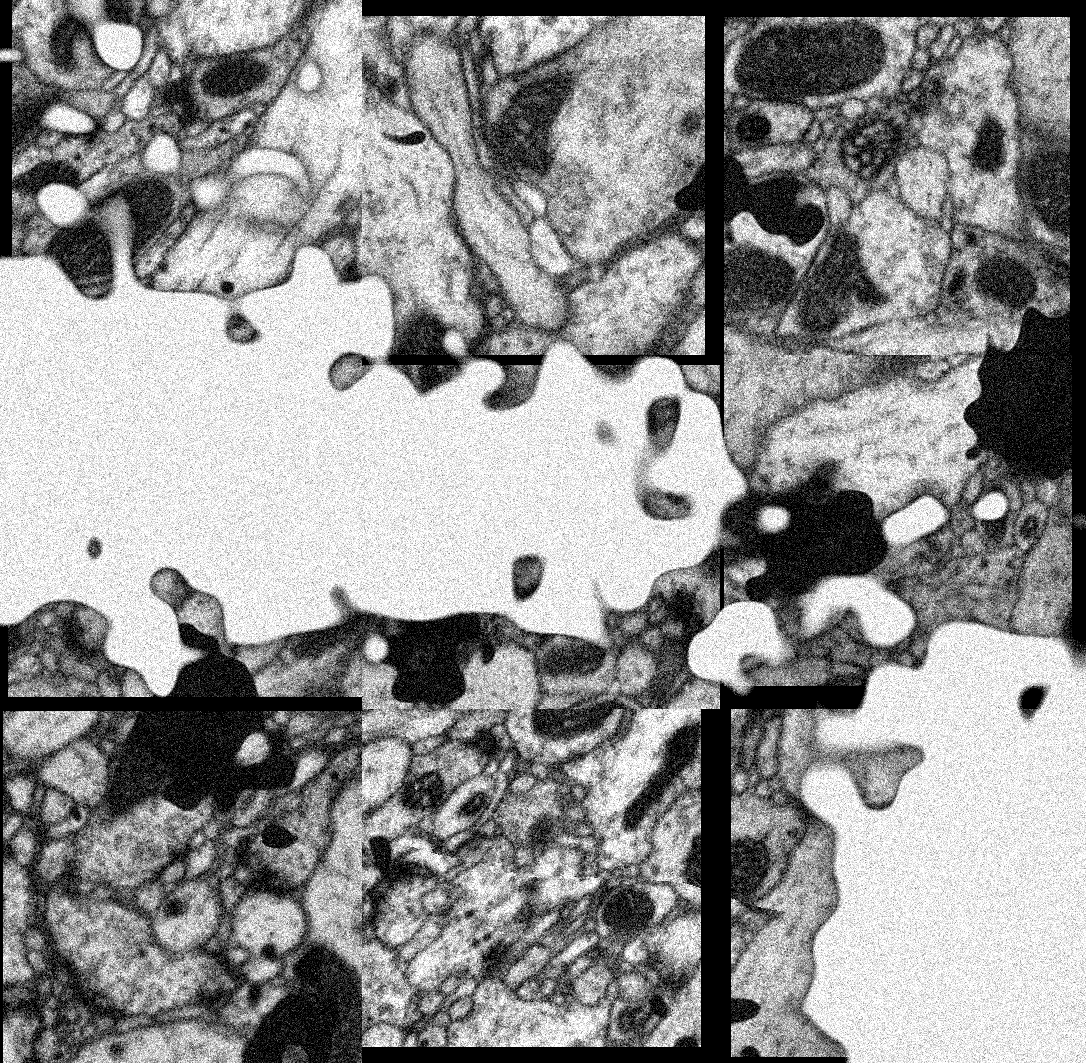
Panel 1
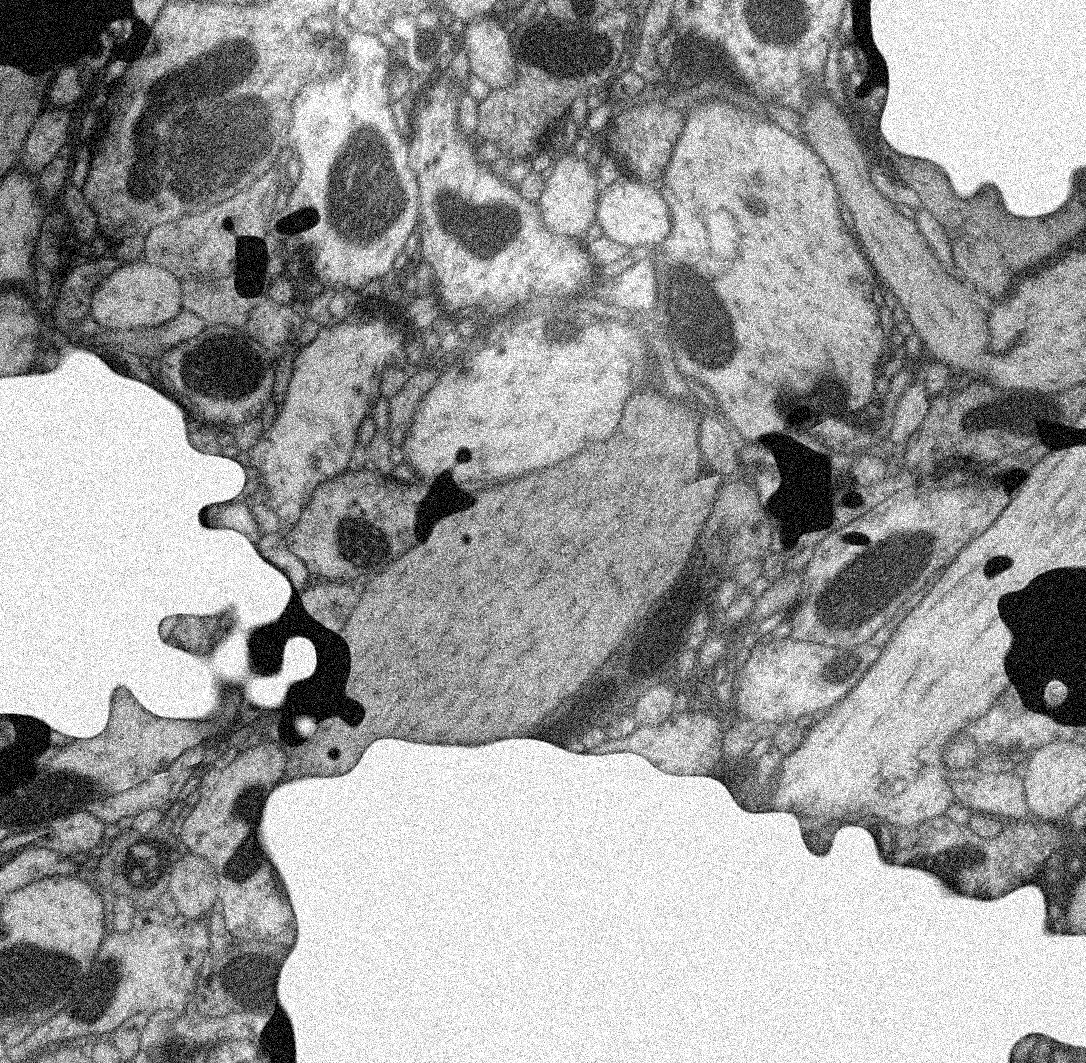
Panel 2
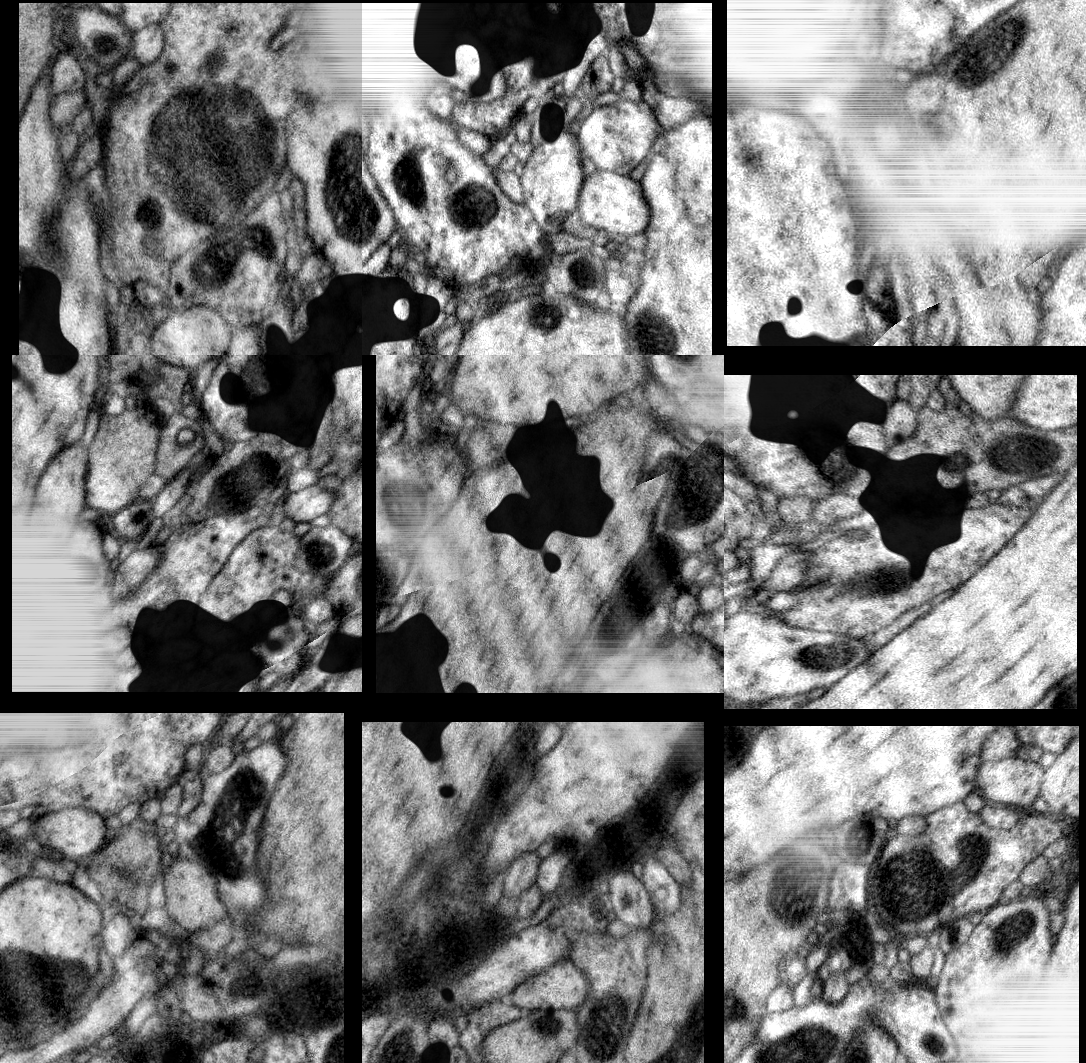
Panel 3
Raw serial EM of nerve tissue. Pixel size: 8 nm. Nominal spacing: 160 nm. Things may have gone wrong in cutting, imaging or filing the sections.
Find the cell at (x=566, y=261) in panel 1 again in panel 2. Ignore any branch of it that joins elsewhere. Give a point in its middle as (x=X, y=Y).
(x=932, y=231)

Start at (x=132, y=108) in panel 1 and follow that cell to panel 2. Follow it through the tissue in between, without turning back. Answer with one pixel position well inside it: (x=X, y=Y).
(x=916, y=400)

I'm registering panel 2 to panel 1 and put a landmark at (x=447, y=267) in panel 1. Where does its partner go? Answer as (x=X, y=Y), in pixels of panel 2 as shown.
(x=832, y=276)

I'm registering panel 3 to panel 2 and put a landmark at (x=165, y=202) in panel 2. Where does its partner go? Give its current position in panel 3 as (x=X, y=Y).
(x=176, y=217)

